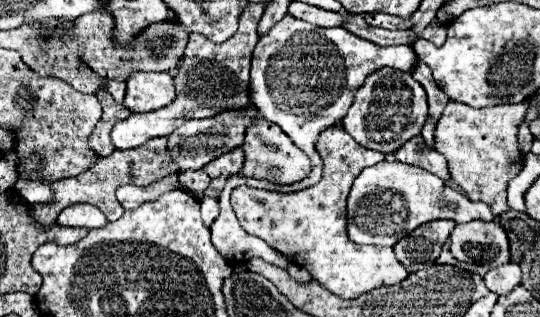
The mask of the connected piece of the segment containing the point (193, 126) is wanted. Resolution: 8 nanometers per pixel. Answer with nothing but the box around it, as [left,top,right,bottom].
[168,100,260,170]

